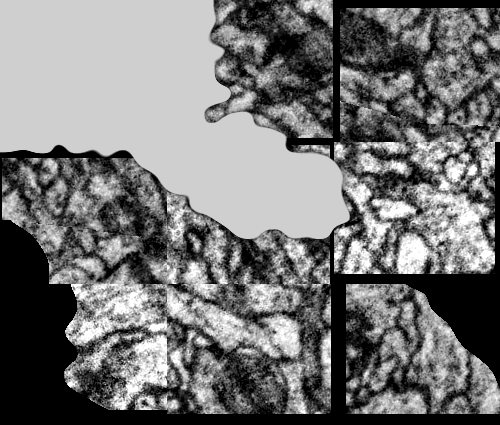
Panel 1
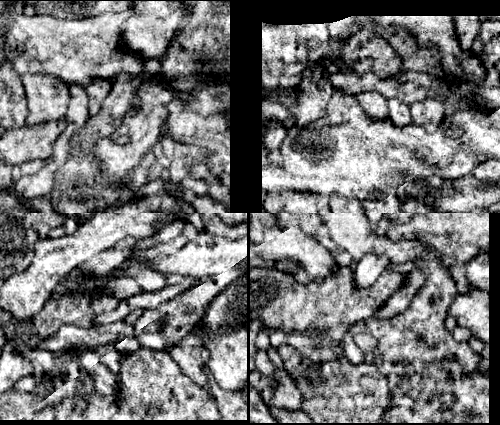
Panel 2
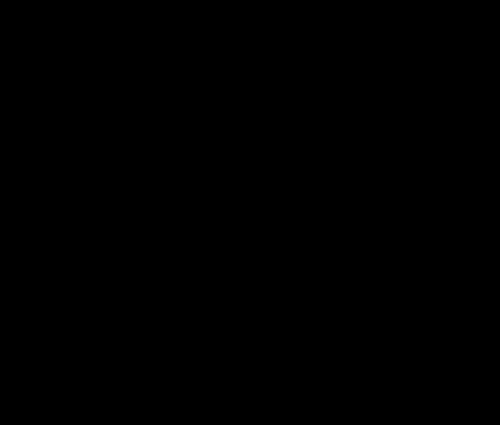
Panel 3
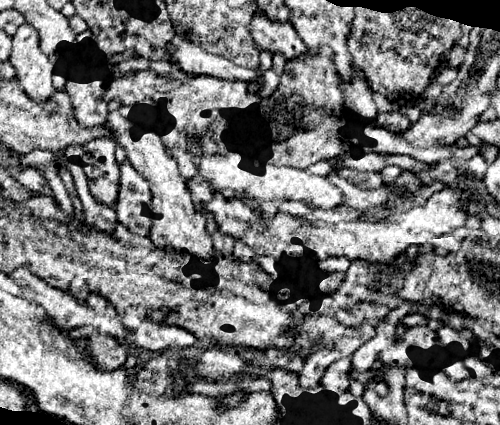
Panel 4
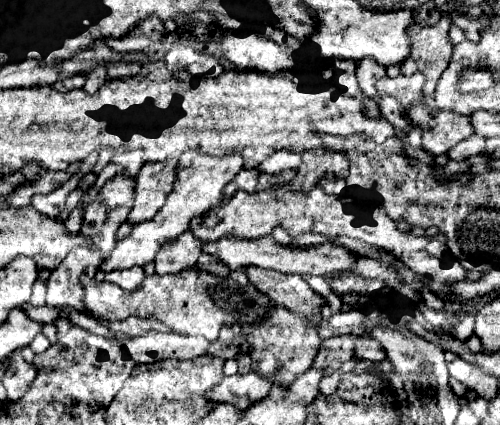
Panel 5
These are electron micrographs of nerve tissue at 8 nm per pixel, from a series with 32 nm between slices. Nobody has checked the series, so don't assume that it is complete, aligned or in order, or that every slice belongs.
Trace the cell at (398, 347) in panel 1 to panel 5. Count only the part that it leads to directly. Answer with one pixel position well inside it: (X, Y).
(241, 391)

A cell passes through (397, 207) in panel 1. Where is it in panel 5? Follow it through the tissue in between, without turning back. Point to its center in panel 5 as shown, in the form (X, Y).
(128, 279)

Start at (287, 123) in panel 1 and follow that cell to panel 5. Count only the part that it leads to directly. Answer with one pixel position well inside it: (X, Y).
(441, 131)

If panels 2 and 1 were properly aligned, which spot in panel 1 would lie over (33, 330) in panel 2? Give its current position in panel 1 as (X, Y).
(299, 307)

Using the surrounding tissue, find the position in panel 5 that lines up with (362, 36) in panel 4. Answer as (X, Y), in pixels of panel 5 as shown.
(314, 420)

